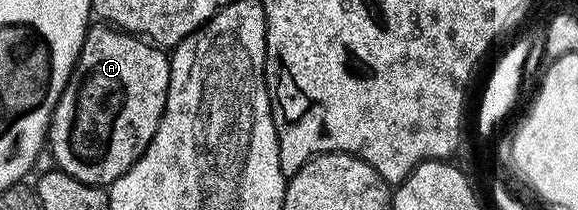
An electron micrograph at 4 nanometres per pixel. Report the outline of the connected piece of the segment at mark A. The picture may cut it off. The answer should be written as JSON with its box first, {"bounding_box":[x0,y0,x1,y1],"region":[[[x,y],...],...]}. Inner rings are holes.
{"bounding_box":[47,22,170,188],"region":[[[97,22],[89,26],[76,58],[72,75],[68,78],[62,97],[48,126],[47,150],[56,158],[55,166],[91,187],[107,188],[136,164],[138,157],[150,145],[166,109],[170,85],[170,55],[165,48],[138,35],[129,35],[118,27]]]}

